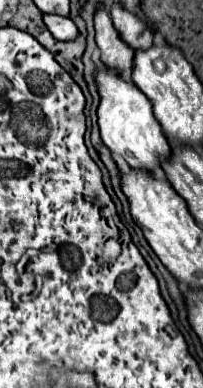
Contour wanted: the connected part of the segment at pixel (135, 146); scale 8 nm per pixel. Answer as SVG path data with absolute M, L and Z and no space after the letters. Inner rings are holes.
M97 67L93 75L99 91L99 127L101 127L101 139L111 149L111 153L123 157L129 167L135 169L159 169L161 161L171 153L169 141L161 131L159 121L153 115L151 101L137 89L135 83L127 81L117 73L117 69L111 67Z

